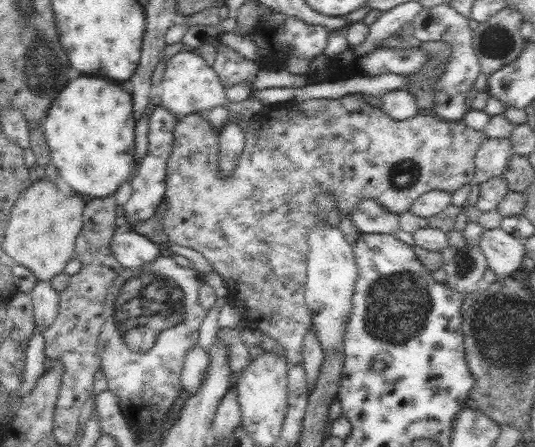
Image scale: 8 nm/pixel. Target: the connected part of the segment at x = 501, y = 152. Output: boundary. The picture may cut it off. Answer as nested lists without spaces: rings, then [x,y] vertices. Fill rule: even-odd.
[[[488,137],[474,156],[474,178],[470,183],[471,192],[468,201],[467,222],[475,221],[479,213],[476,210],[480,186],[483,182],[503,175],[510,158],[515,154],[509,138]]]

